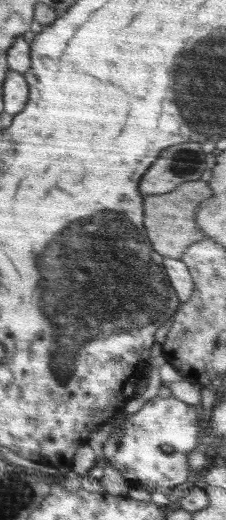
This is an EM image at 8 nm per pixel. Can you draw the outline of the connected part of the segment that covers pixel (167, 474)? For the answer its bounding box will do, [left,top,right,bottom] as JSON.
[106,395,202,495]

